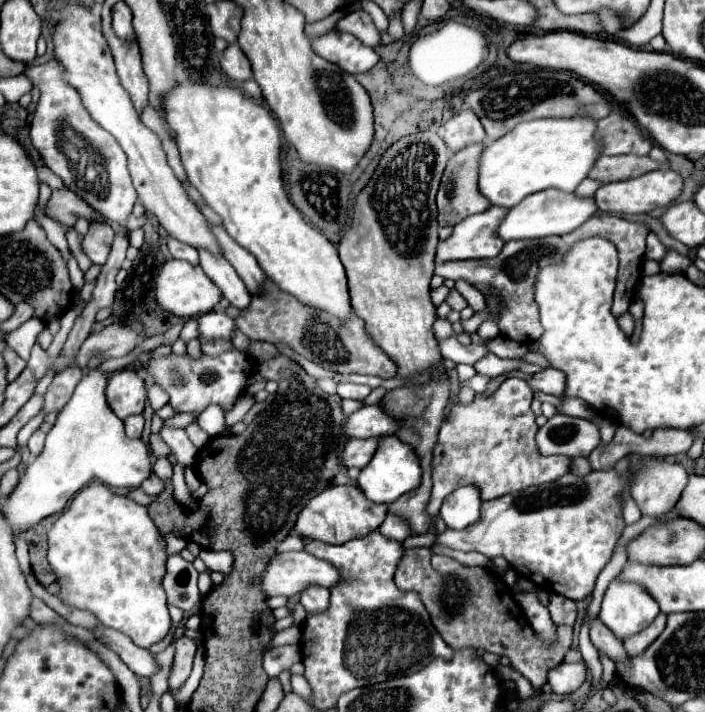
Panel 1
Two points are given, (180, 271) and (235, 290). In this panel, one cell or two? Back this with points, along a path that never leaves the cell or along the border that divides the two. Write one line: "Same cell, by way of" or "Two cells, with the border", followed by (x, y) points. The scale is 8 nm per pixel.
Two cells, with the border (199, 265), (204, 269), (206, 276), (220, 288), (223, 296)

